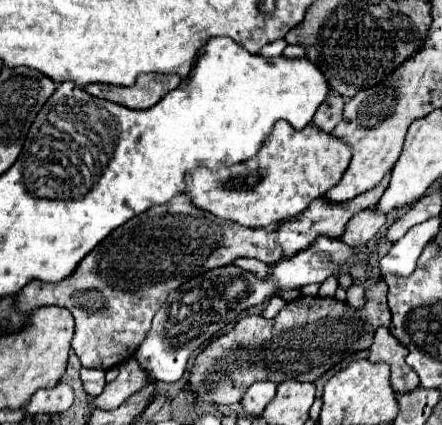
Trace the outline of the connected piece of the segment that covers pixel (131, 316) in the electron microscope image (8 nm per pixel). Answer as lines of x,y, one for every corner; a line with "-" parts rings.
389,172
385,174
385,180
381,180
381,184
377,184
377,188
363,192
353,200
347,200
341,204
327,204
325,200
317,198
317,200
313,200
313,206
309,206
305,212
301,212
301,216
281,222
281,224
271,224
269,228
241,228
239,224
231,224
227,220
215,218
213,214
195,208
193,204
189,204
187,196
179,194
173,200
169,200
167,204
153,206
147,212
125,222
121,228
113,230
93,252
89,252
85,256
85,260
79,264
77,272
71,274
69,278
65,278
61,282
53,282
53,284
39,282
39,280
29,282
17,294
17,310
29,314
41,306
67,308
71,312
71,316
75,318
73,350
79,356
81,364
87,368
109,370
135,354
137,346
143,342
147,330
151,328
151,320
153,320
155,312
167,300
167,294
177,290
187,278
193,278
201,272
209,272
213,268
229,266
237,258
257,258
265,264
275,264
277,260
283,260
285,256
295,256
297,252
303,252
309,244
313,244
313,240
317,240
319,234
329,236
329,238
341,238
347,222
357,212
373,208
373,204
377,204
379,196
385,192
387,184
389,184

